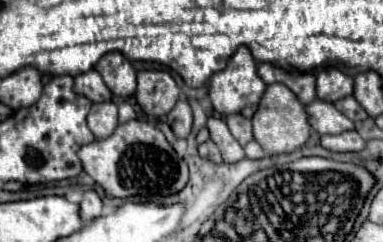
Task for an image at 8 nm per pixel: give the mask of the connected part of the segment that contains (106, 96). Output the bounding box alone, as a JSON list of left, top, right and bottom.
[74,70,112,102]

